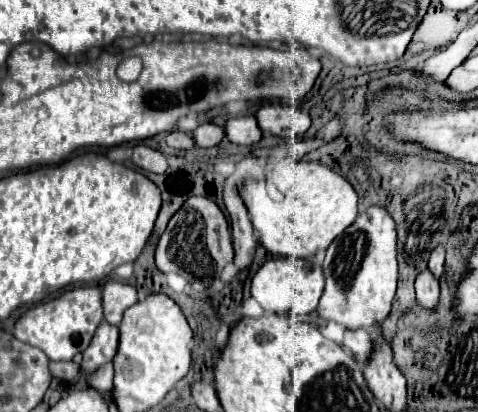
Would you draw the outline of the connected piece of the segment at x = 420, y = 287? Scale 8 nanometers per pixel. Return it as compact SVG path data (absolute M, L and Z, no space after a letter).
M426 269L416 277L416 301L424 309L434 309L436 301L440 299L440 285L438 279Z

